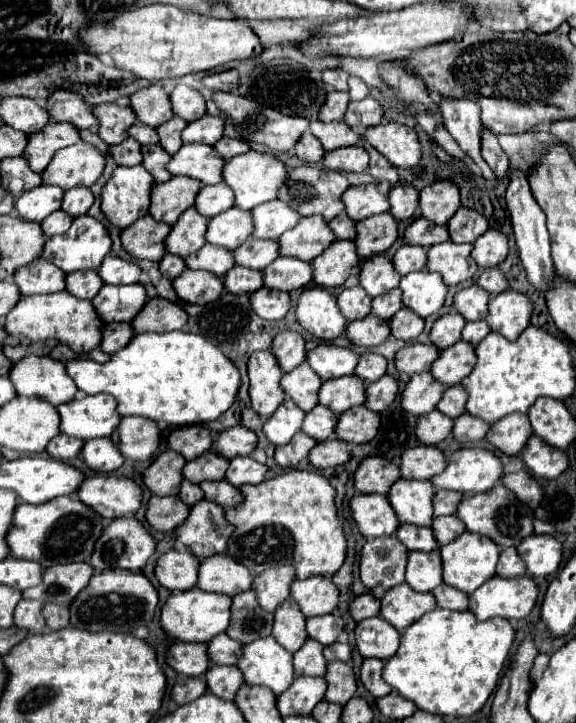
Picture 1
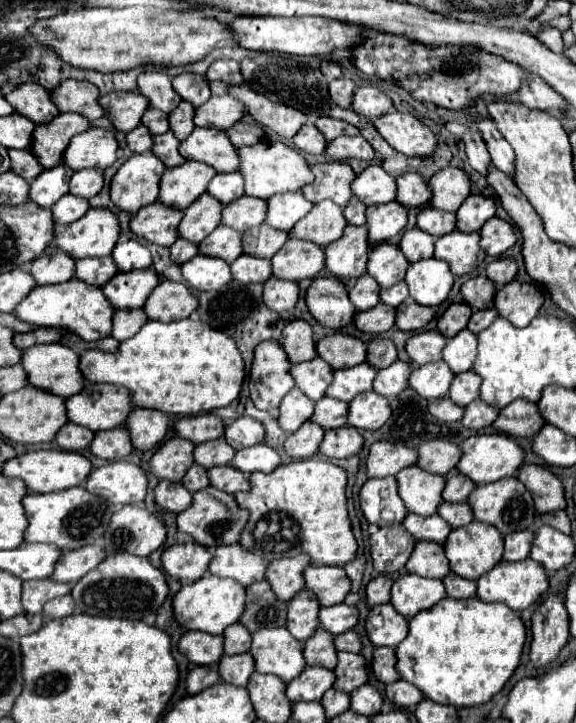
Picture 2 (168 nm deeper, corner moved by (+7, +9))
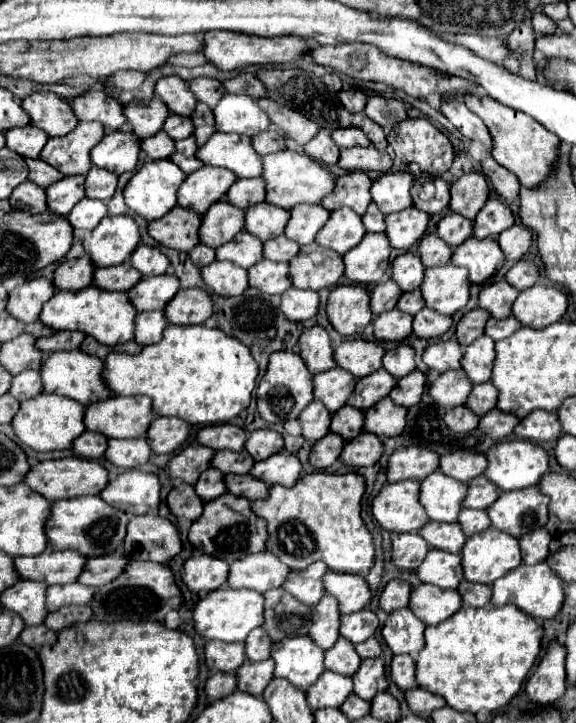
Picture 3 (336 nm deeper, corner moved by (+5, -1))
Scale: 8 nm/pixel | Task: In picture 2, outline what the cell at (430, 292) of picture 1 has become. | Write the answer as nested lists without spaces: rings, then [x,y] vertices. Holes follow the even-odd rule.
[[[435,258],[409,264],[405,274],[409,296],[413,296],[415,302],[421,302],[421,306],[439,306],[445,302],[453,280],[447,262]]]

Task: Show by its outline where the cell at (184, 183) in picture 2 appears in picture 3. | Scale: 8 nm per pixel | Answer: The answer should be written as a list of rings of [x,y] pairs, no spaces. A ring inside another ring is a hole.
[[[203,166],[191,172],[181,184],[179,204],[183,208],[191,208],[195,212],[205,214],[211,204],[215,204],[227,194],[235,180],[237,176],[233,172],[227,172],[227,168]]]

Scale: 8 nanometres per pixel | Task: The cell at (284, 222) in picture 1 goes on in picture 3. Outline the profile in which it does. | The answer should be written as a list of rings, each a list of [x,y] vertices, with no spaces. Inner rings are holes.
[[[299,204],[291,208],[291,220],[285,228],[285,236],[295,240],[297,244],[311,244],[315,242],[317,232],[329,220],[329,210],[319,204]]]

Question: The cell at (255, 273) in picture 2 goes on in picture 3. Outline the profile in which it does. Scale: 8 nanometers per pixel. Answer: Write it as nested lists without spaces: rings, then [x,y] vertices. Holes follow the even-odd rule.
[[[261,260],[259,264],[249,268],[249,286],[267,294],[285,292],[287,288],[291,288],[289,264]]]

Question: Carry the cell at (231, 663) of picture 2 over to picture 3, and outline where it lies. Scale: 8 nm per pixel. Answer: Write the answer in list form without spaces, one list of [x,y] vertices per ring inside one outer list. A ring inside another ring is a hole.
[[[271,658],[263,660],[263,662],[247,662],[247,664],[243,664],[237,670],[239,690],[261,696],[263,688],[273,680],[273,670],[275,670],[275,662]]]

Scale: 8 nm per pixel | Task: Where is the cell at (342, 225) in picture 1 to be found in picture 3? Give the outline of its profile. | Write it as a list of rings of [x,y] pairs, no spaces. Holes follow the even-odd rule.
[[[371,204],[367,208],[367,214],[363,216],[363,224],[365,224],[367,232],[385,232],[385,214],[379,212],[379,208],[375,204]]]

